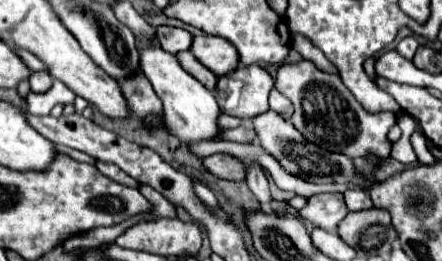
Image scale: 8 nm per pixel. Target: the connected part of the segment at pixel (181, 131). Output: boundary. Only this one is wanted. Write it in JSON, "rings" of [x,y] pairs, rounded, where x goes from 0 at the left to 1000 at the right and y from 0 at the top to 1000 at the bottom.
{"rings":[[[346,146],[346,153],[314,153],[310,184],[314,184],[314,207],[319,207],[314,261],[324,268],[333,307],[346,322],[355,368],[369,391],[378,506],[396,513],[414,544],[486,536],[491,513],[500,506],[491,490],[491,475],[486,475],[486,460],[495,444],[495,406],[491,406],[486,368],[450,307],[441,307],[432,284],[423,284],[410,261],[400,215],[373,199],[355,146]]]}

